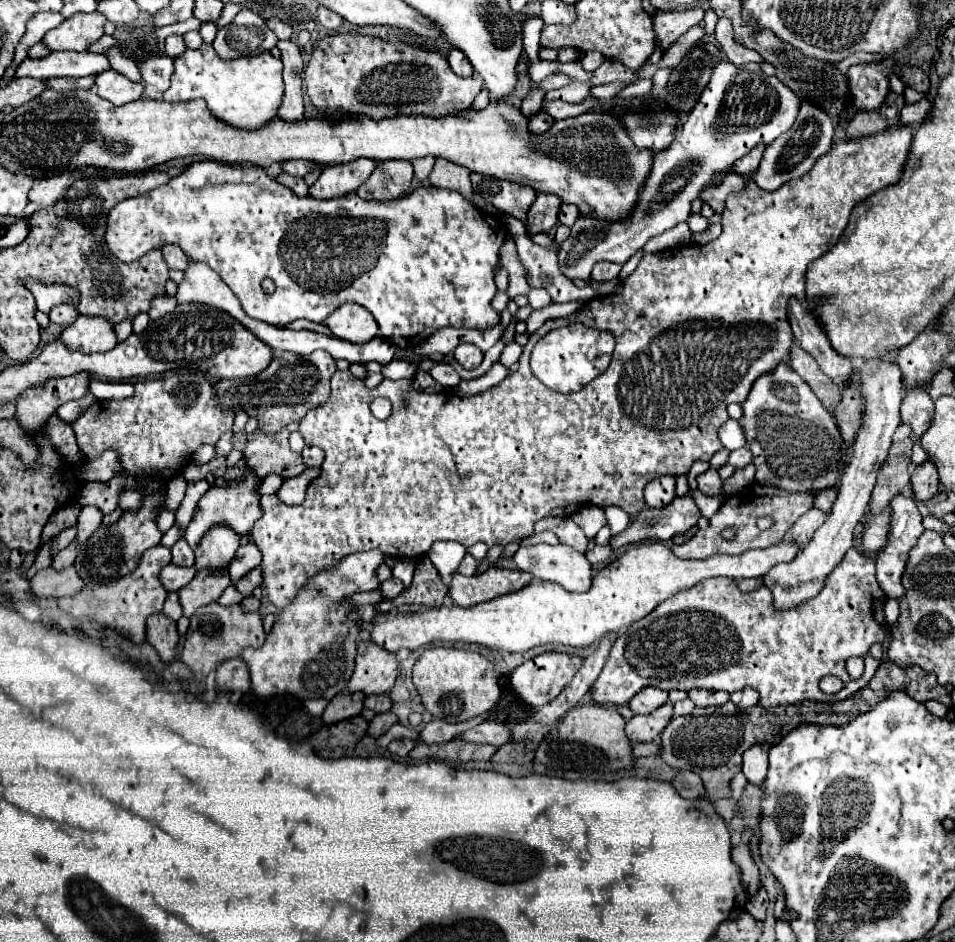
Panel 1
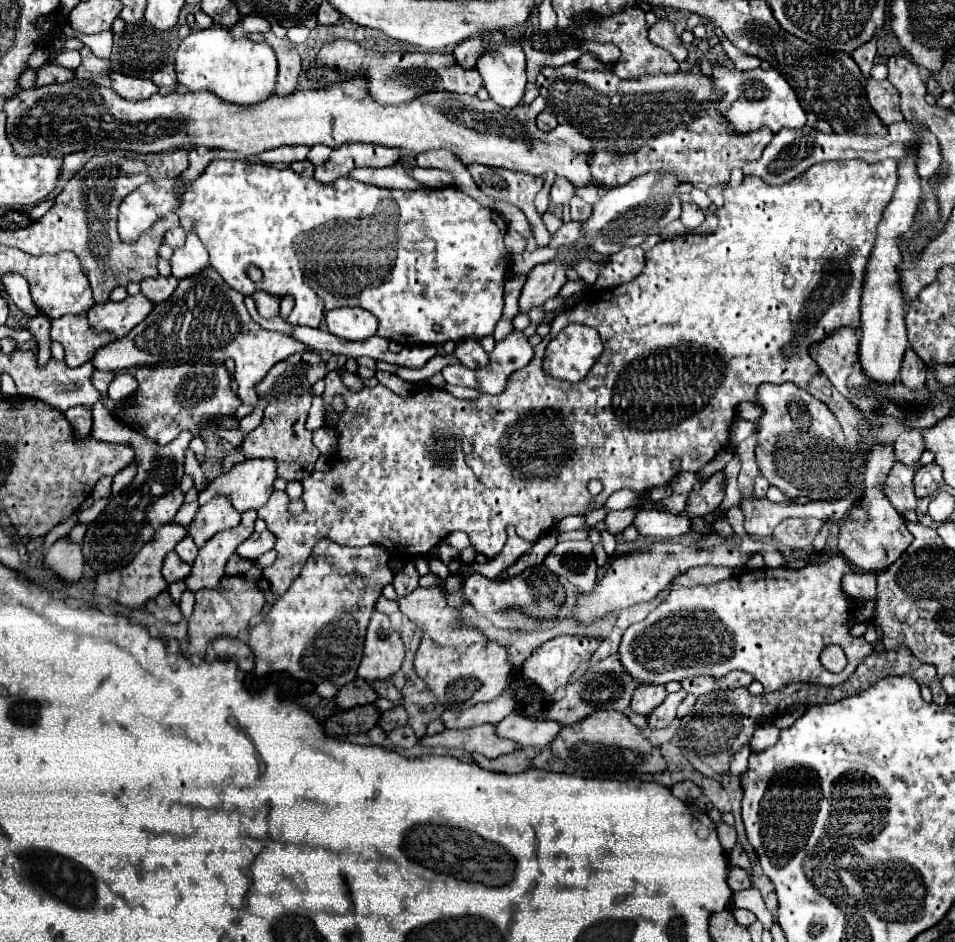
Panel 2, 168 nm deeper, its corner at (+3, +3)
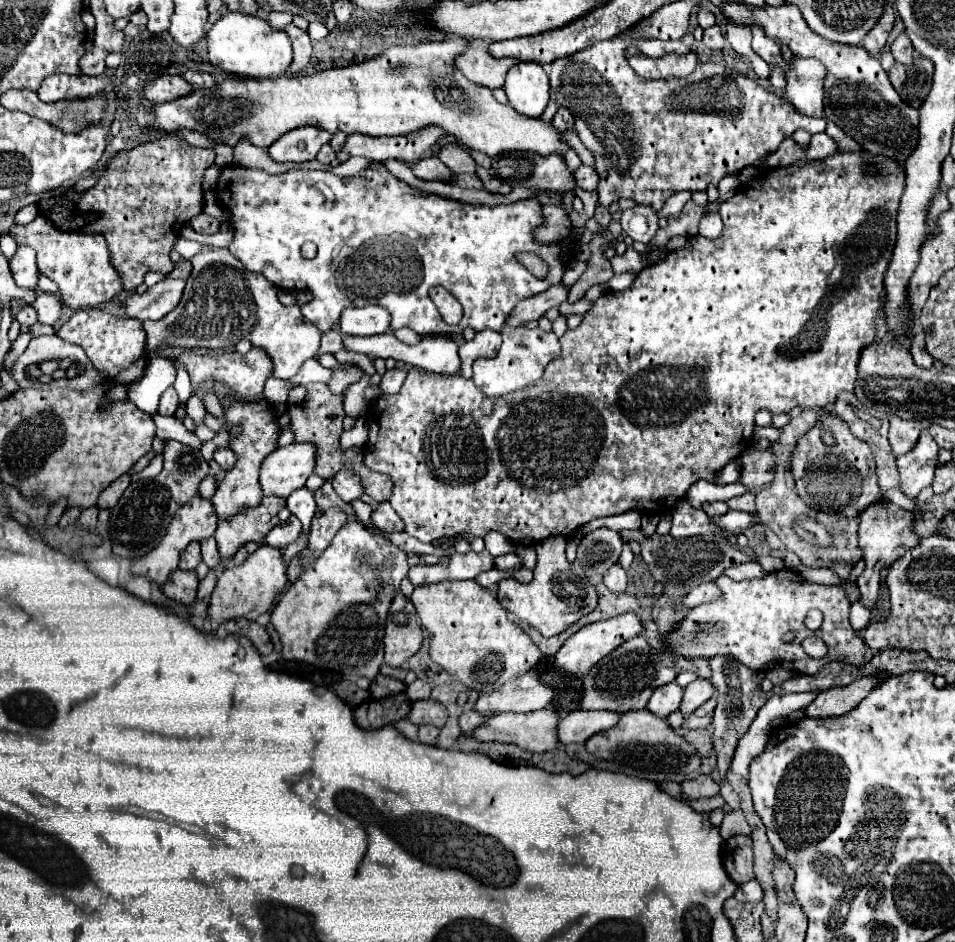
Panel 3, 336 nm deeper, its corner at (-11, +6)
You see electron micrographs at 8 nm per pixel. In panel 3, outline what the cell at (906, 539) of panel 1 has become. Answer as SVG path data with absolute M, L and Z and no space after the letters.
M924 430L920 434L916 446L908 454L898 456L902 492L908 498L916 498L922 488L932 484L936 466L938 466L938 444Z

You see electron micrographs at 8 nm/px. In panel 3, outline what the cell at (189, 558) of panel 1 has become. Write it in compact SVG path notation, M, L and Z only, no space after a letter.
M206 538L200 544L202 544L202 560L206 562L206 566L212 568L212 570L218 570L222 560L220 560L220 552L218 552L216 540L214 538Z

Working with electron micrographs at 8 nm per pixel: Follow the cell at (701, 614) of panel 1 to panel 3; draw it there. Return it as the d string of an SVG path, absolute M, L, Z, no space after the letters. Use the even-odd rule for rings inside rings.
M790 568L772 572L766 578L742 582L720 576L716 584L720 586L722 594L708 604L692 608L680 622L680 626L666 636L664 646L660 648L662 652L704 658L716 654L732 654L738 662L746 664L752 670L770 670L772 666L776 666L786 670L802 670L804 674L816 674L824 664L832 660L848 662L854 666L862 664L866 644L850 626L850 600L842 588L810 584ZM810 608L820 608L824 614L824 622L816 632L804 626L804 618ZM790 630L796 632L796 640L786 644L782 642L782 636ZM808 636L820 636L824 640L824 644L828 646L828 654L824 658L810 658L802 650L802 640Z

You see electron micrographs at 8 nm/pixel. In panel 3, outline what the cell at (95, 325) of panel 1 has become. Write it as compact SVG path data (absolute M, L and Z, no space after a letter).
M164 278L162 282L150 286L142 296L132 294L126 300L124 310L130 318L138 318L142 322L144 320L160 320L168 312L172 312L172 308L176 308L176 304L180 302L184 284L186 284L184 280Z

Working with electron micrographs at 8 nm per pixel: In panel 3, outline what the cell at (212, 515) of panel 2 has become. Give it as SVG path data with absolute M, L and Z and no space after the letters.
M222 396L220 404L222 404L222 410L224 410L224 418L216 418L216 416L206 412L204 424L216 434L222 428L226 428L230 432L230 428L240 426L238 436L230 436L230 440L228 440L228 448L236 454L236 464L234 464L232 470L226 472L226 476L222 478L216 494L212 496L212 502L214 502L218 516L230 518L230 516L242 512L244 508L256 508L256 504L260 504L260 500L264 496L260 492L260 480L258 480L260 464L270 452L274 452L278 448L280 428L278 428L278 418L272 412L272 404L266 398L240 400L240 398L234 398L234 396Z

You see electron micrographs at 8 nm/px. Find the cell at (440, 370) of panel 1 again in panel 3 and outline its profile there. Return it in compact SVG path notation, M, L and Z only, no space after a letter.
M504 326L504 332L500 334L504 342L496 358L474 362L472 380L486 396L502 396L534 384L544 374L544 368L548 366L548 362L560 356L560 342L554 332L544 332L540 328L524 328L524 326L520 328Z

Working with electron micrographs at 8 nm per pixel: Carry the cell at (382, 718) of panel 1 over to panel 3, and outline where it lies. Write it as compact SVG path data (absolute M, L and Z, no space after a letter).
M426 698L426 700L418 700L412 704L412 710L408 714L408 720L422 726L422 724L434 724L438 728L442 728L448 720L448 710L438 704L436 700L432 698Z

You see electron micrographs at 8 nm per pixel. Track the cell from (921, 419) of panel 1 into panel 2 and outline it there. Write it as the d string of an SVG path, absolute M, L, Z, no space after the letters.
M908 349L904 355L900 381L904 387L910 387L910 389L922 389L924 387L926 365L922 363L922 359L918 359L918 355L914 355L912 349Z

